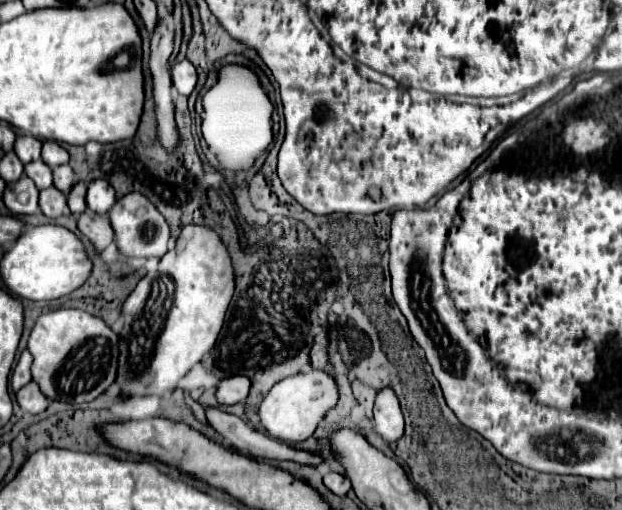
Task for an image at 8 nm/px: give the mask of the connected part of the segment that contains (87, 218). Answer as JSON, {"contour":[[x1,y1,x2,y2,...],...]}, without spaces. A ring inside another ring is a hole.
{"contour":[[85,210,79,216,77,228,81,230,83,236,89,238,89,242,93,244,93,248,97,252,103,252,113,242,113,230,111,230,109,220,99,214,93,214,91,210]]}

